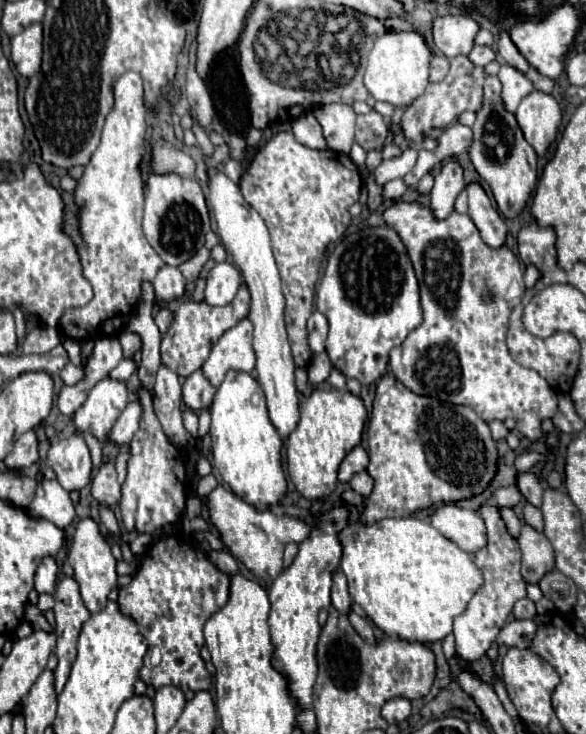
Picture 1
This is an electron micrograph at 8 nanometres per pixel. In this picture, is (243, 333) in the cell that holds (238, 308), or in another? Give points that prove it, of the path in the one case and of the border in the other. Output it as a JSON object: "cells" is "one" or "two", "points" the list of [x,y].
{"cells":"two","points":[[200,370],[211,354],[211,349],[217,344],[223,333],[236,327],[243,319],[248,318]]}

